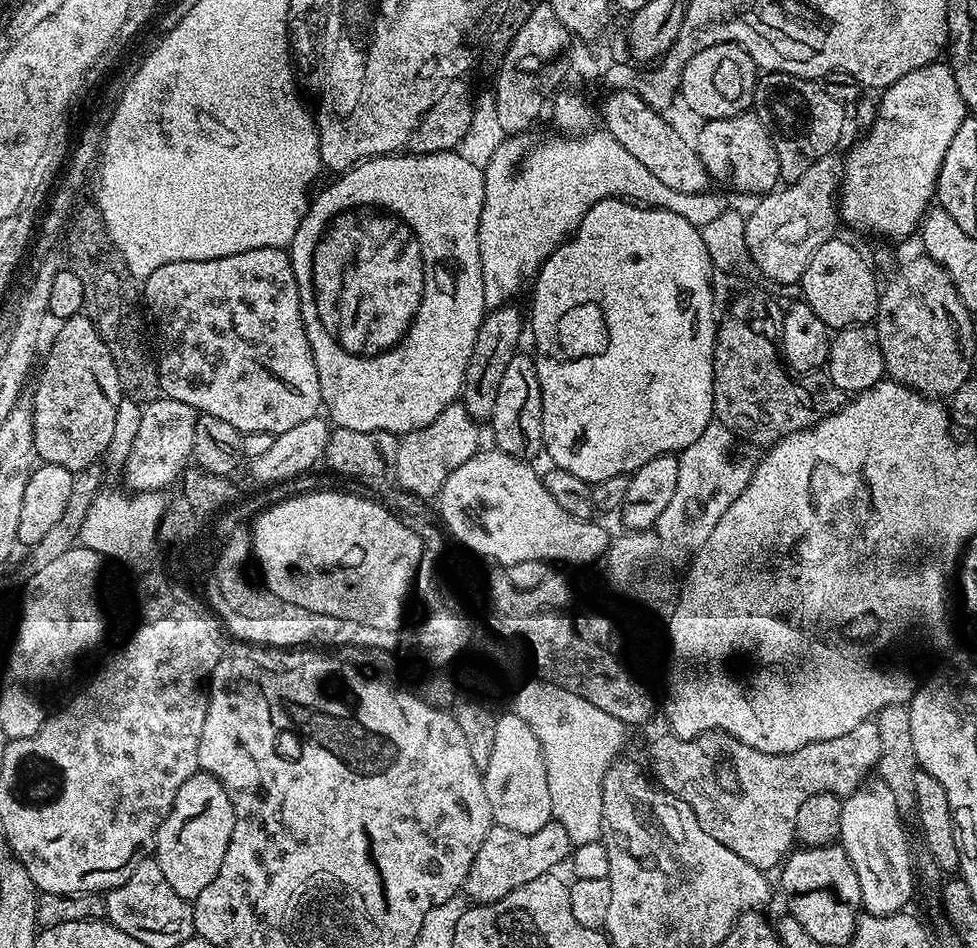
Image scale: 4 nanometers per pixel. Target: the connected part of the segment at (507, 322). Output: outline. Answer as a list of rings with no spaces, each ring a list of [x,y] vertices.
[[[511,307],[491,309],[480,323],[478,334],[474,338],[474,350],[470,354],[470,362],[466,366],[464,384],[460,388],[459,399],[464,409],[478,422],[491,421],[494,414],[494,402],[498,398],[498,386],[506,375],[506,366],[510,358],[518,355],[516,348],[520,344],[520,335],[525,335],[526,320],[516,312],[511,312]]]

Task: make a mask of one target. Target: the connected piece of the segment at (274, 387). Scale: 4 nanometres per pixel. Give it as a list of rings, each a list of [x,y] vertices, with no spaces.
[[[251,248],[238,254],[230,254],[213,260],[183,260],[170,262],[166,266],[158,266],[154,274],[143,277],[142,300],[146,305],[147,315],[156,323],[156,372],[160,375],[161,393],[169,400],[186,402],[186,406],[195,408],[197,413],[213,416],[214,421],[228,423],[241,434],[246,432],[271,432],[273,437],[282,435],[286,430],[294,430],[298,422],[317,419],[321,411],[320,383],[318,382],[318,366],[314,362],[314,354],[310,342],[306,338],[306,330],[302,322],[298,282],[294,278],[291,255],[282,248]]]

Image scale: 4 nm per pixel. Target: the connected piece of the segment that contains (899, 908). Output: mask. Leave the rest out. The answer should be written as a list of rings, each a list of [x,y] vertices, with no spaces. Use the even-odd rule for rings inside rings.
[[[881,782],[871,784],[861,786],[843,801],[838,844],[850,858],[854,874],[858,874],[863,911],[870,916],[889,916],[905,911],[912,900],[914,852],[908,849],[905,821],[896,809],[891,791]]]

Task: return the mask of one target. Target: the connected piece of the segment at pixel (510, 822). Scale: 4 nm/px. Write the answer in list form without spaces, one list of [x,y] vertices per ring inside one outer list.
[[[501,715],[496,721],[494,754],[482,775],[487,785],[493,821],[506,826],[506,830],[518,830],[518,834],[534,834],[554,819],[544,751],[534,730],[522,717],[507,715]]]

